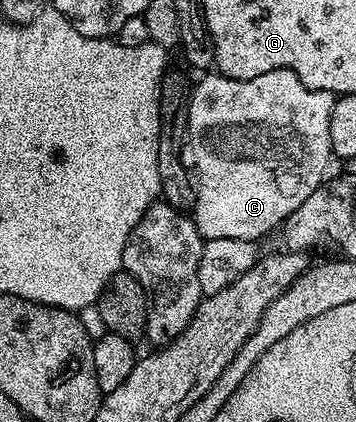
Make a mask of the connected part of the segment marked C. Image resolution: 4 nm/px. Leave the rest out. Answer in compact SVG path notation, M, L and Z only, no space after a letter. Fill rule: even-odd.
M291 71L260 73L260 77L252 77L251 79L229 79L227 75L221 73L206 73L199 79L202 80L195 87L193 84L188 95L188 129L186 130L188 151L189 154L190 151L194 154L194 163L198 166L198 175L196 171L198 196L192 212L194 224L198 232L201 233L203 240L239 239L240 241L258 241L261 235L268 234L273 227L281 228L285 224L286 218L292 213L296 213L296 209L300 209L300 205L304 205L304 201L308 201L308 197L312 197L312 193L316 193L316 189L322 186L327 178L326 166L332 163L328 121L332 121L332 105L336 96L333 91L308 89L304 85L304 81L300 81L300 77L296 77L296 73Z

